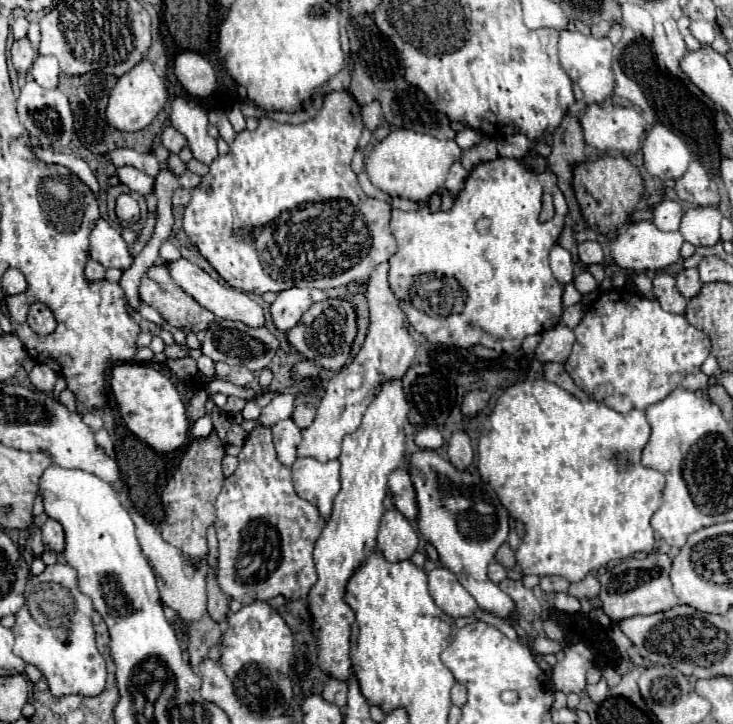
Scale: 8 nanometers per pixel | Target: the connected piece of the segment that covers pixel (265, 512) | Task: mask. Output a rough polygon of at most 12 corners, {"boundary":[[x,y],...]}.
{"boundary":[[268,427],[216,497],[220,589],[304,601],[318,509]]}

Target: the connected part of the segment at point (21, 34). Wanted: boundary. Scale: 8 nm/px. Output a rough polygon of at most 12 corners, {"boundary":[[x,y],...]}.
{"boundary":[[16,17],[12,23],[14,41],[24,39],[28,19]]}

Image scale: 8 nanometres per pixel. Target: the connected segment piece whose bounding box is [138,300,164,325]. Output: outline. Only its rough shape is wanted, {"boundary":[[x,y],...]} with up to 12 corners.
{"boundary":[[140,300],[138,313],[144,319],[158,323],[164,321],[154,307]]}

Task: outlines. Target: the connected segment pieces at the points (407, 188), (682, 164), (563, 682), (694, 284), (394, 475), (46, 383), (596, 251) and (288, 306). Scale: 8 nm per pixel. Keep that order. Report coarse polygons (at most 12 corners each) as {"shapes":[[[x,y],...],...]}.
{"shapes":[[[396,129],[366,159],[392,197],[426,201],[462,149]],[[656,123],[642,141],[644,167],[678,179],[690,149]],[[568,645],[554,667],[554,689],[582,693],[594,656]],[[682,269],[676,287],[682,297],[700,293],[698,269]],[[404,467],[388,475],[394,507],[410,521],[416,517],[416,497]],[[36,363],[28,377],[38,391],[52,391],[56,373]],[[596,241],[578,243],[580,261],[604,263],[602,247]],[[280,291],[270,305],[278,331],[290,331],[312,305],[310,291]]]}

